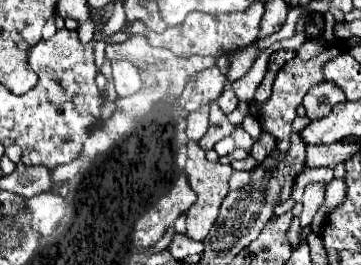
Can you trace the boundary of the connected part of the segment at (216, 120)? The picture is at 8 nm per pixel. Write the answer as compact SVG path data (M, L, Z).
M215 105L211 107L211 115L209 115L209 129L205 133L205 137L199 141L199 145L203 149L213 149L213 145L225 137L229 137L233 133L233 125L227 121L225 113L221 113Z

